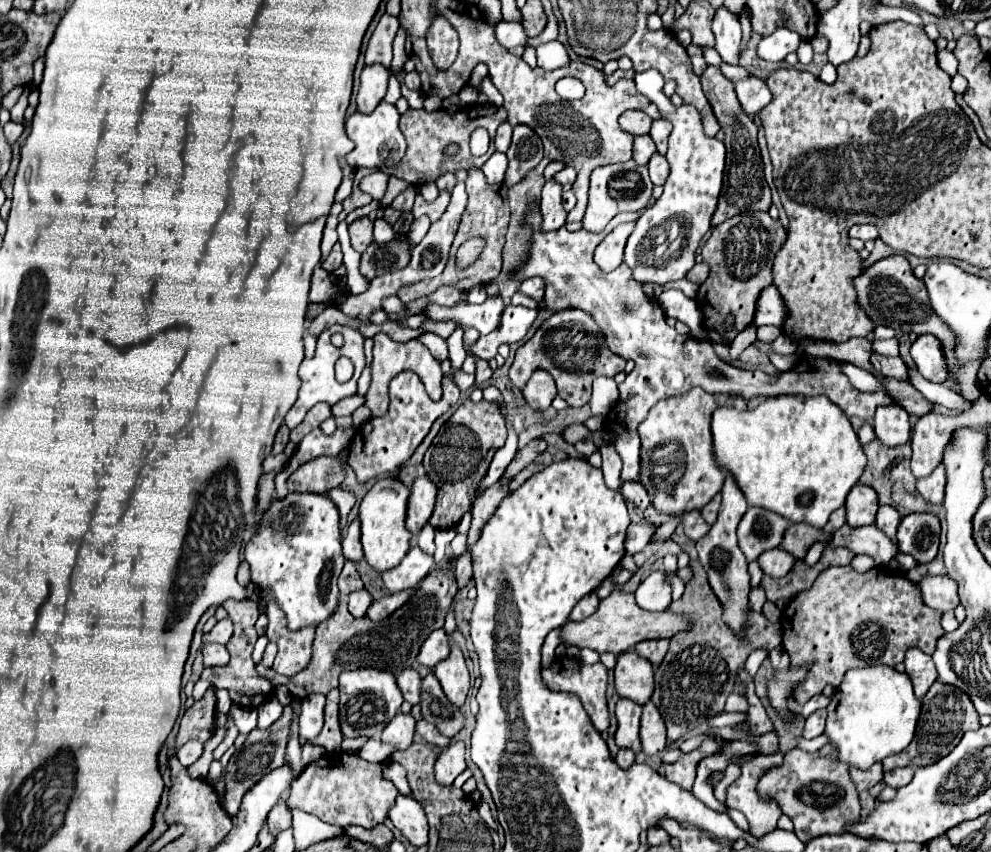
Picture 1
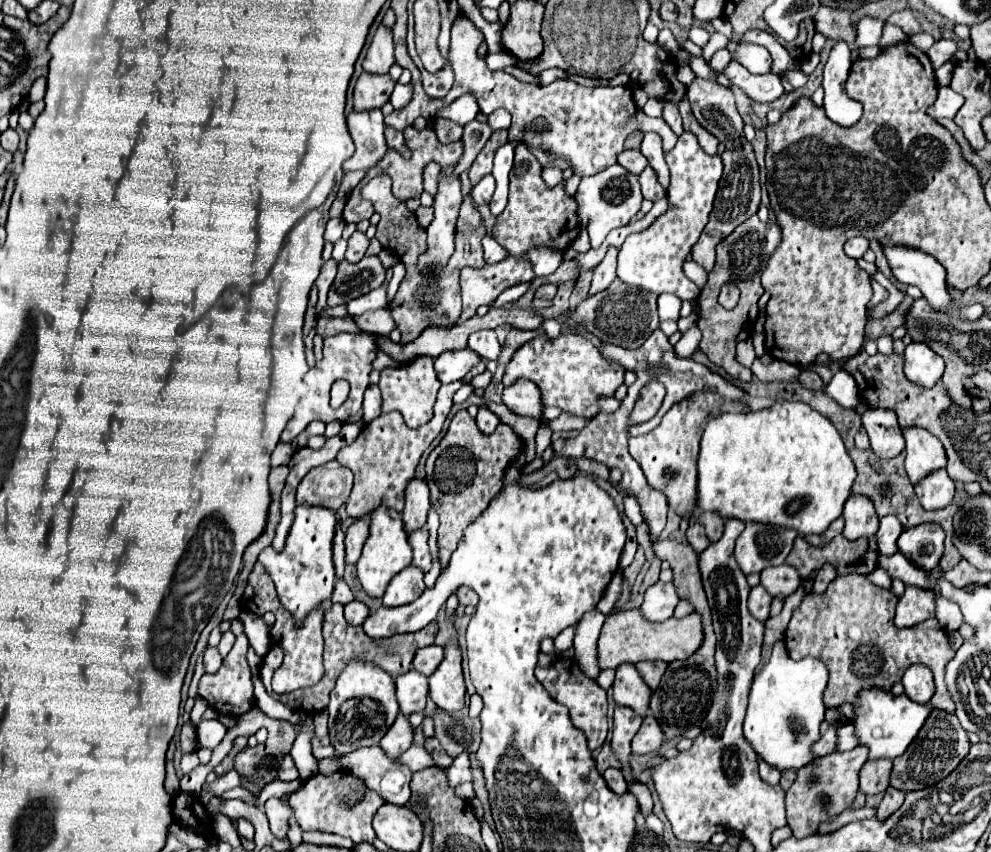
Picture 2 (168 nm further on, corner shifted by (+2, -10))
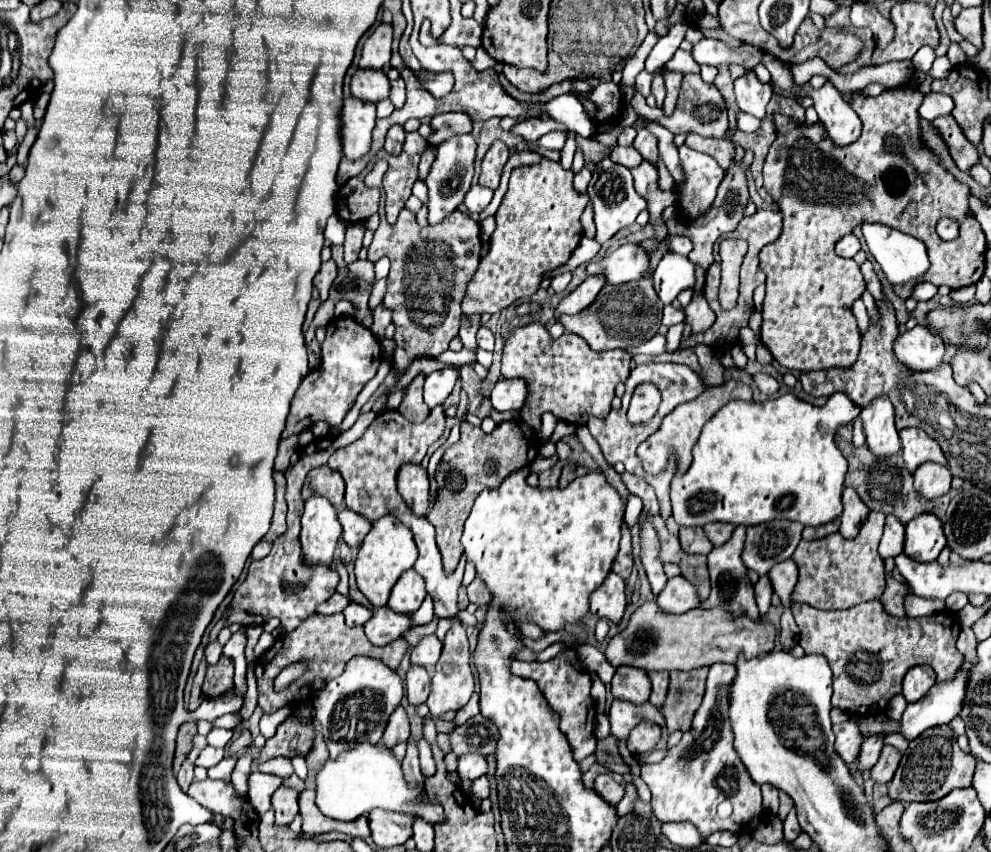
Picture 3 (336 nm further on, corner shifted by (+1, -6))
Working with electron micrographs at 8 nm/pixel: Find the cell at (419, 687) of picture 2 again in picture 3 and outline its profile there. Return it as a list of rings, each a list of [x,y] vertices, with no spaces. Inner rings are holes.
[[[410,666],[410,670],[406,672],[404,684],[406,684],[408,704],[418,706],[418,704],[426,702],[428,692],[430,692],[430,674],[428,674],[426,668],[422,668],[422,666]]]

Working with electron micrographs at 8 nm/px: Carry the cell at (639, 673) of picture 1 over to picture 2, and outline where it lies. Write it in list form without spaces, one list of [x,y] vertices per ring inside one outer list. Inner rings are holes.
[[[623,664],[621,668],[617,668],[617,676],[613,682],[613,698],[619,706],[627,706],[639,716],[647,716],[651,690],[643,682],[635,666]]]

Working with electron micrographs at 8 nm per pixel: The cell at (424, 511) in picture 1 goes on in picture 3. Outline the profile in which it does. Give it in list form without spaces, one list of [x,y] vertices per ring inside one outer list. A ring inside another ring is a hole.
[[[404,464],[398,472],[398,492],[416,516],[428,512],[428,474],[418,464]]]

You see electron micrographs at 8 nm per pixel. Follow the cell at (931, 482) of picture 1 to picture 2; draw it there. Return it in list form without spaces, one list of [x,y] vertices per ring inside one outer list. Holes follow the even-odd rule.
[[[945,468],[927,474],[921,482],[915,484],[915,494],[925,510],[939,510],[953,500],[953,480],[949,480]]]

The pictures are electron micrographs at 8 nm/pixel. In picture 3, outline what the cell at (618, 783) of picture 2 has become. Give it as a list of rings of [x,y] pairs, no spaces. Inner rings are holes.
[[[604,772],[604,774],[598,774],[596,782],[594,782],[594,788],[596,792],[610,804],[618,804],[624,796],[624,786],[618,784],[614,778],[612,778],[612,772]]]

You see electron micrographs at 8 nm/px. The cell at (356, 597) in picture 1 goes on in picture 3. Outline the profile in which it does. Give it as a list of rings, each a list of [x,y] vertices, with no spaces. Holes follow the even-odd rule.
[[[350,602],[346,608],[344,608],[344,616],[346,616],[346,624],[348,626],[362,626],[366,620],[370,620],[372,612],[362,606],[362,604],[356,604],[356,602]]]

